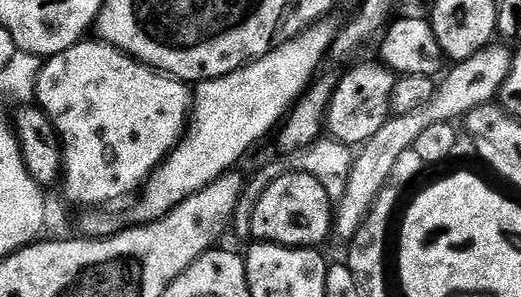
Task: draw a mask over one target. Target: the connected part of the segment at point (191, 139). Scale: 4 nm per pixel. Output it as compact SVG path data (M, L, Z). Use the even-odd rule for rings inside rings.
M330 20L316 21L311 28L299 33L291 41L276 44L275 48L261 59L251 62L244 69L233 71L224 77L212 81L200 81L193 89L193 110L189 118L189 126L179 142L179 146L167 157L166 161L147 179L141 190L139 202L135 205L135 221L146 223L159 221L169 211L173 211L185 199L189 199L197 191L209 187L222 173L234 170L235 165L271 128L274 130L288 114L296 101L307 91L312 79L316 76L315 68L328 54L336 30L331 29Z

